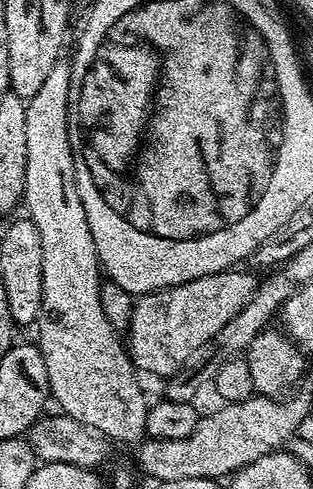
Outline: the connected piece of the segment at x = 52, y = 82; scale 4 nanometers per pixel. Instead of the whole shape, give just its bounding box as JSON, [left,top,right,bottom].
[23,59,149,446]

